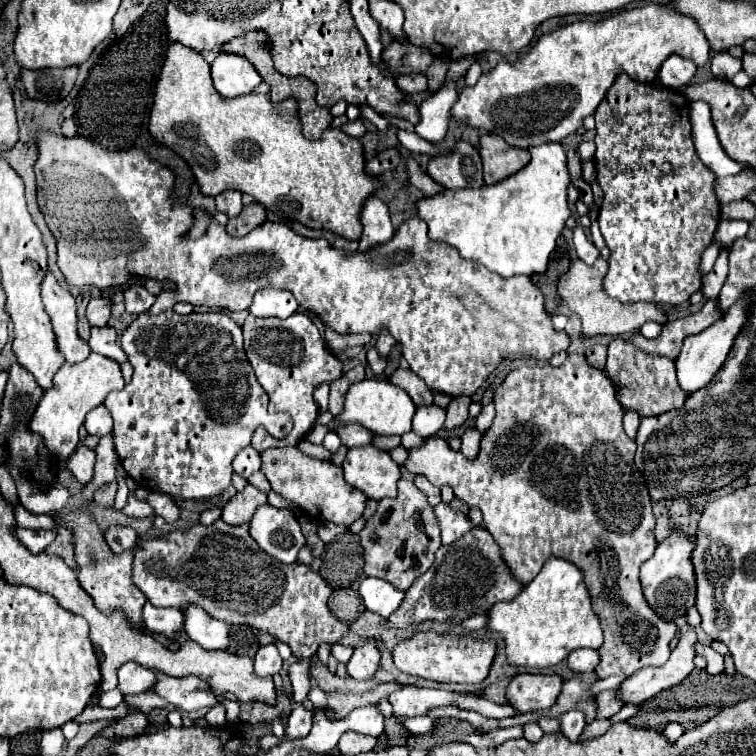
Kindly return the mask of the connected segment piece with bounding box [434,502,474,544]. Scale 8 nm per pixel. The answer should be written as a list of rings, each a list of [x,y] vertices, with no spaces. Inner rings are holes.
[[[440,502],[434,510],[436,510],[436,516],[438,516],[438,524],[442,528],[442,544],[452,544],[454,540],[458,540],[468,530],[474,528],[474,524],[470,522],[470,518],[464,512],[454,510],[446,502]]]

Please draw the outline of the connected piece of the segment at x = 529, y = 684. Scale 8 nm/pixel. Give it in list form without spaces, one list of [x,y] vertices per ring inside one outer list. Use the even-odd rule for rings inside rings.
[[[516,674],[506,688],[506,702],[518,712],[544,710],[552,707],[561,690],[564,680],[558,674]]]

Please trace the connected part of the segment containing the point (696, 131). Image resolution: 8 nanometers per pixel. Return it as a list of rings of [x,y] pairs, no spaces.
[[[698,100],[690,110],[692,122],[692,140],[698,152],[698,158],[716,174],[716,176],[736,176],[746,170],[744,164],[732,160],[726,150],[716,140],[716,130],[712,126],[710,107],[706,102]]]

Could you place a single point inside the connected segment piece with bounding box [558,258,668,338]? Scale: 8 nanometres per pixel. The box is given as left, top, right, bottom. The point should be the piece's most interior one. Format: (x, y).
(581, 286)

